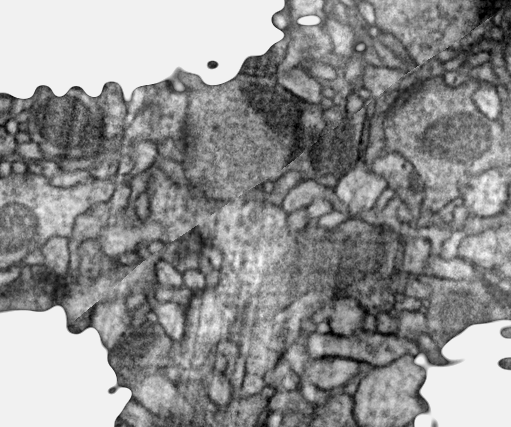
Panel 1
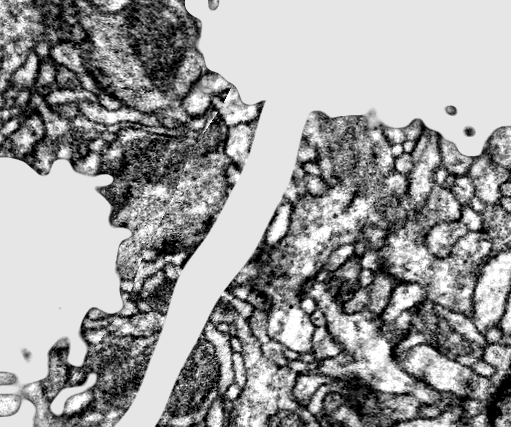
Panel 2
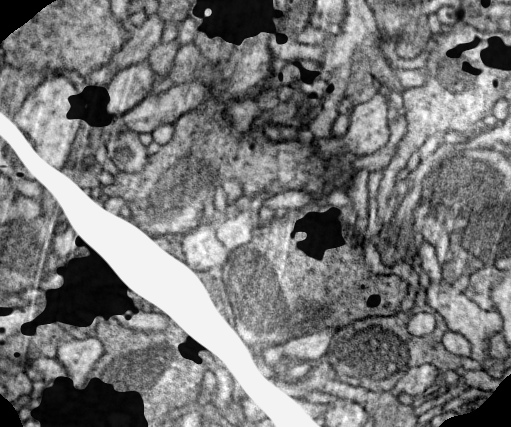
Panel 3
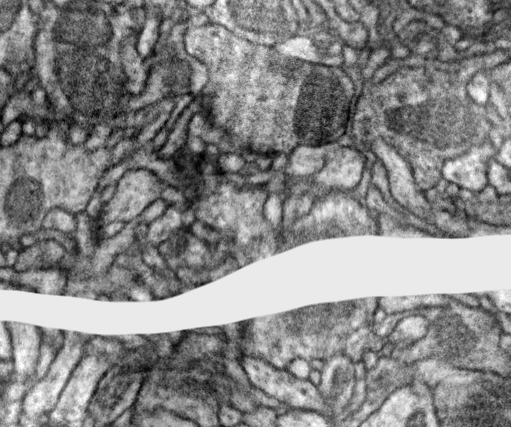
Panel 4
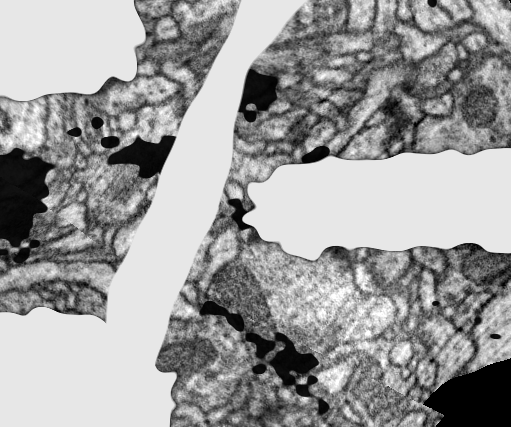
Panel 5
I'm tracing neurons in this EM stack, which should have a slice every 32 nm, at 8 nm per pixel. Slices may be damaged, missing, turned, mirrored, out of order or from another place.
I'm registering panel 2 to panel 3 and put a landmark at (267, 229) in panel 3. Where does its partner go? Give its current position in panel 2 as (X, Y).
(224, 171)

